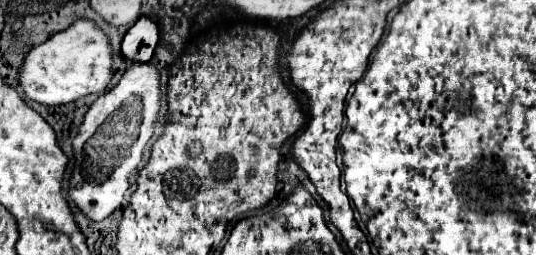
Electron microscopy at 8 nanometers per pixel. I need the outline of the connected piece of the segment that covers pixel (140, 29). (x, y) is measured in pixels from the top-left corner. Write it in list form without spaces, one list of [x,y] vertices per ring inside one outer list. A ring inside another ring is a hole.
[[[141,17],[123,37],[121,55],[129,63],[147,63],[159,43],[159,23],[153,17]]]

